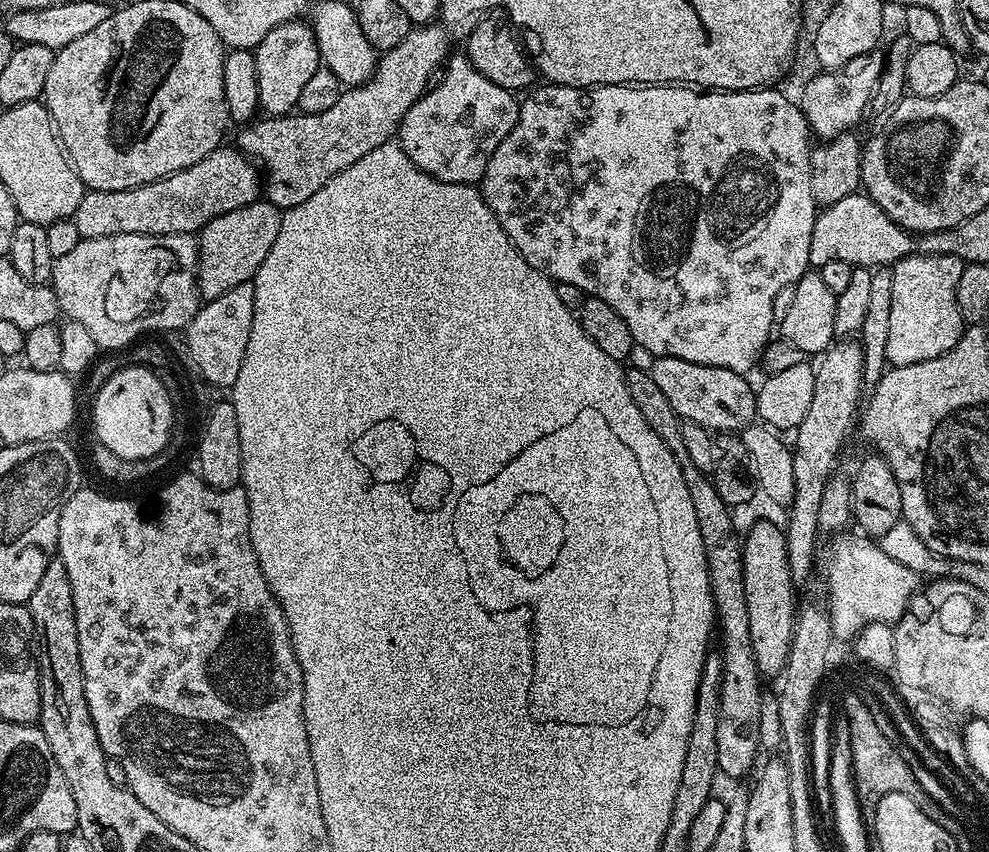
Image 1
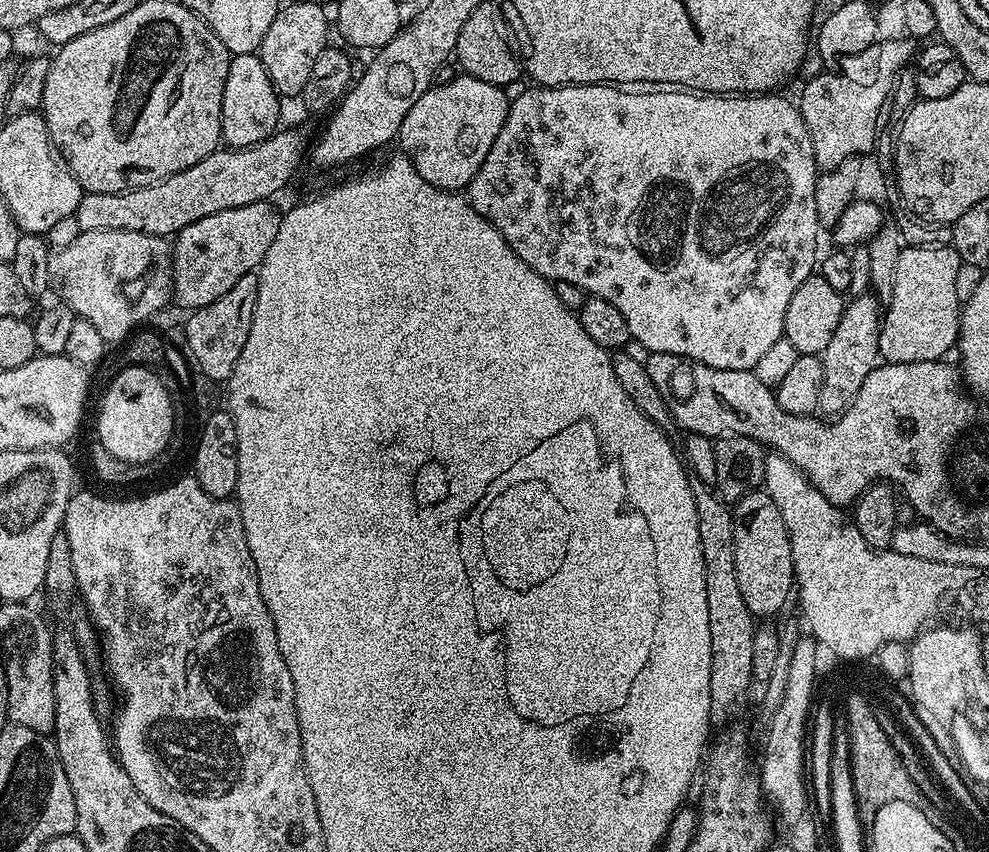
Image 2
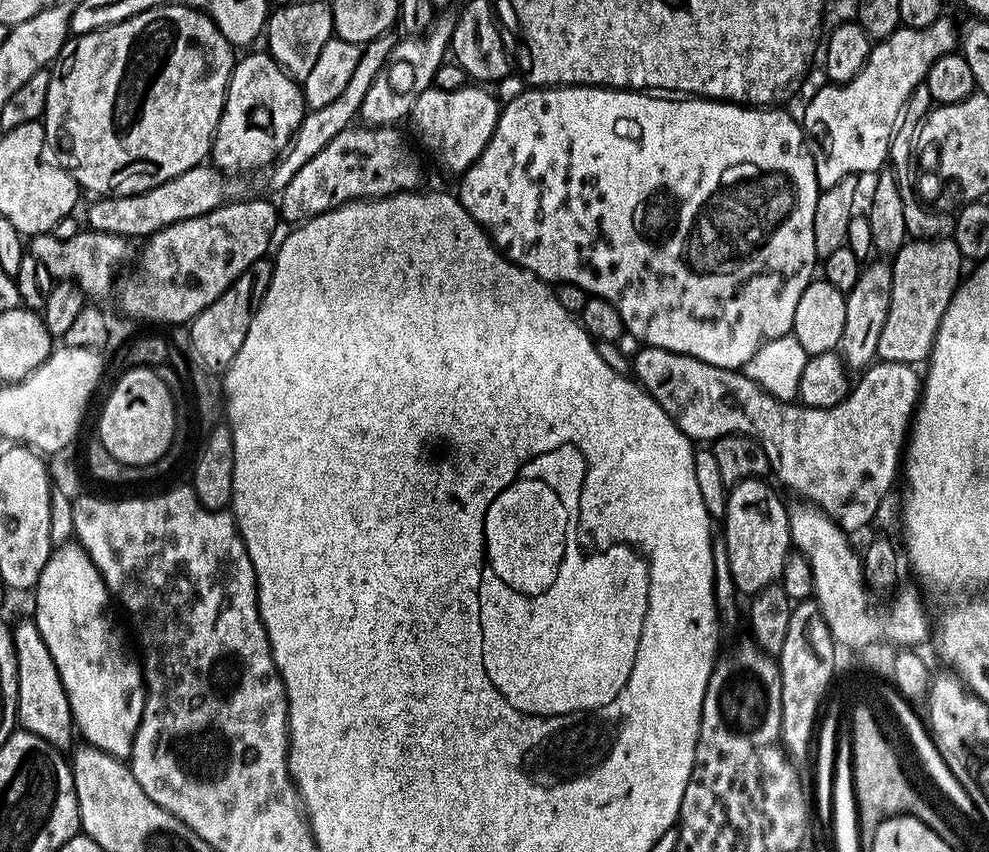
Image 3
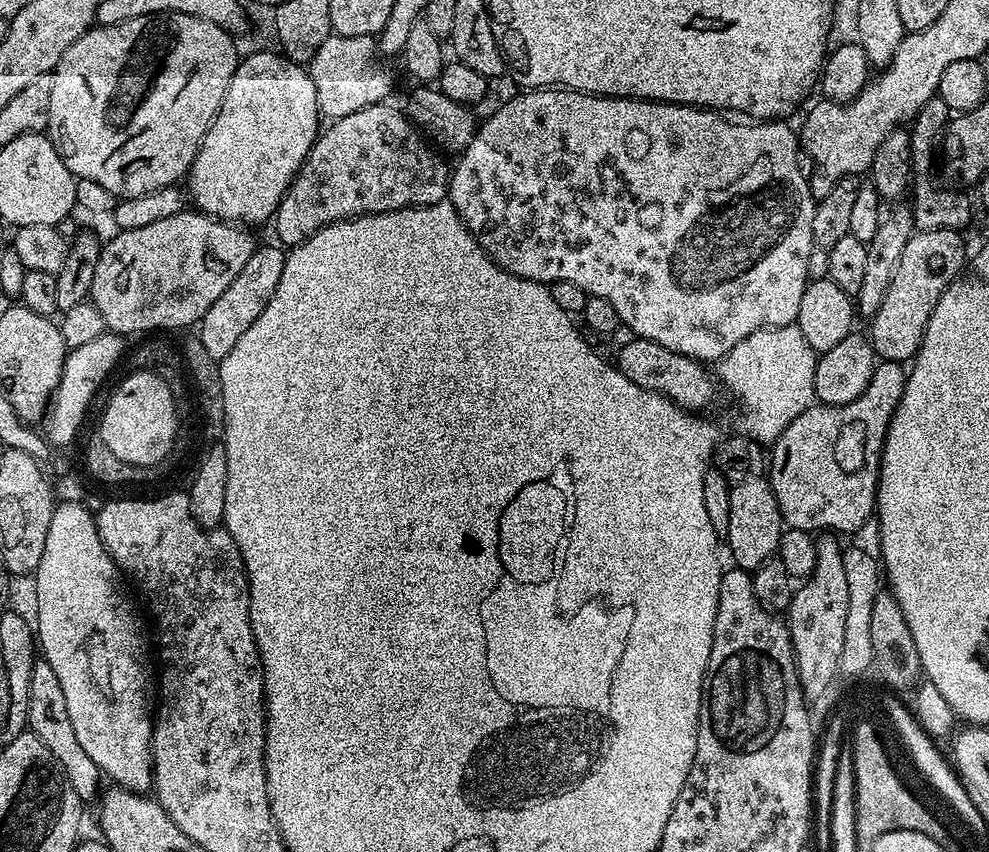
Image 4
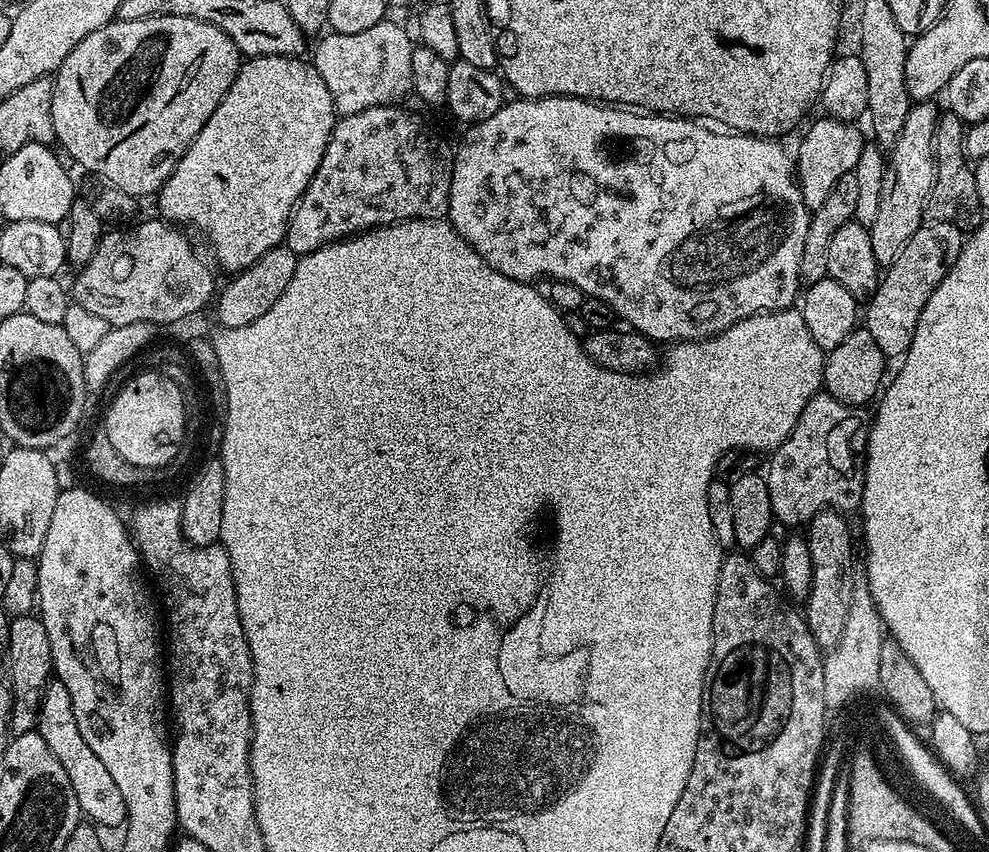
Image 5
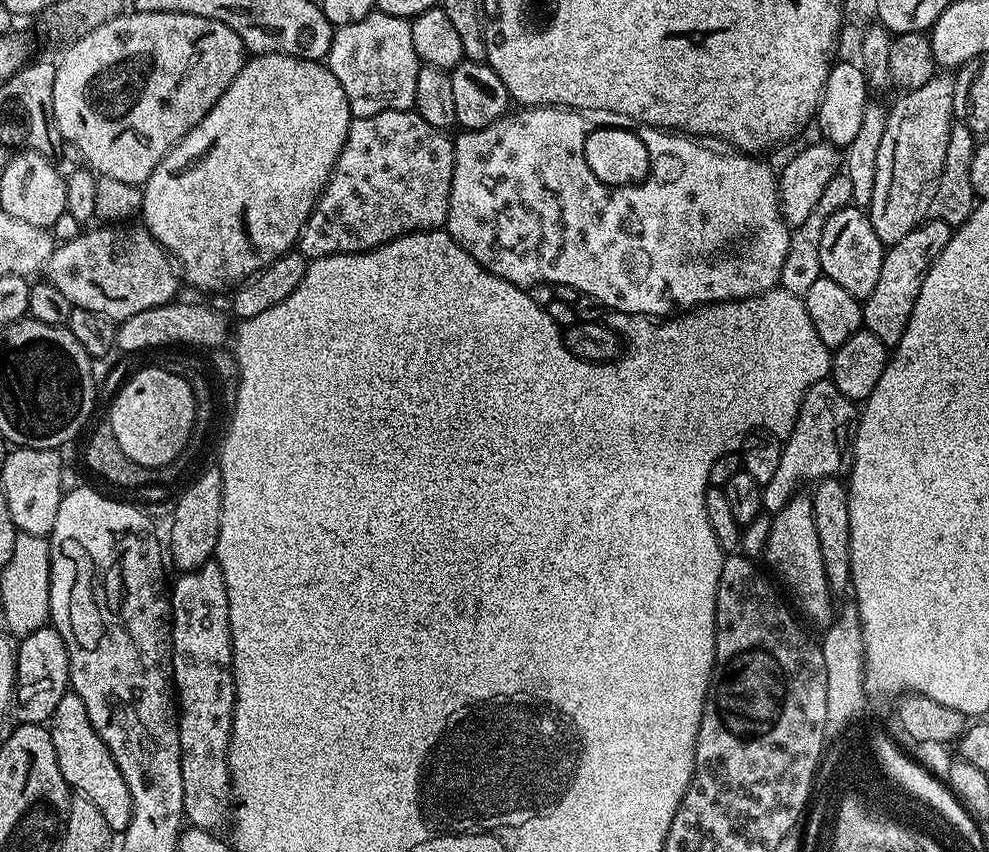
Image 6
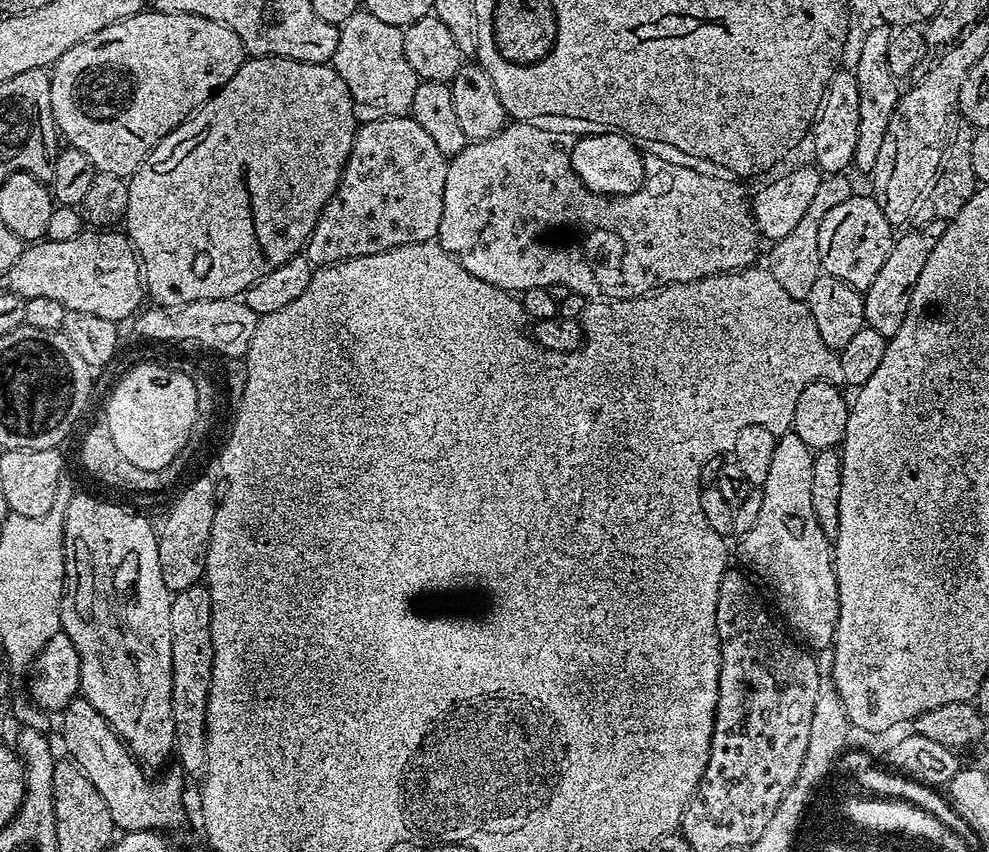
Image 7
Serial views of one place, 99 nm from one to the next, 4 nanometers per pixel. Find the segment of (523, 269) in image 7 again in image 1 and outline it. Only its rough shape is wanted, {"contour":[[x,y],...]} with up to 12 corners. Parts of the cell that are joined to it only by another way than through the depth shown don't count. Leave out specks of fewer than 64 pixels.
{"contour":[[548,82],[478,185],[633,345],[748,374],[810,268],[775,87]]}

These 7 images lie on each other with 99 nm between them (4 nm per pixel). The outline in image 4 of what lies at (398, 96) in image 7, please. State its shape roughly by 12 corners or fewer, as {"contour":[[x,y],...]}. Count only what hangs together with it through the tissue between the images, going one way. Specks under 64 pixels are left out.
{"contour":[[333,34],[310,71],[325,121],[389,99],[370,36]]}

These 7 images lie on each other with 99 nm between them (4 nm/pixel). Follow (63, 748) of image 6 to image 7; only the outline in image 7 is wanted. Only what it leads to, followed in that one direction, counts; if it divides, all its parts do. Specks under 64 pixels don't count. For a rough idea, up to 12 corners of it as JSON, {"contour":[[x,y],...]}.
{"contour":[[83,698],[62,713],[67,755],[117,829],[184,824],[185,773],[151,780]]}

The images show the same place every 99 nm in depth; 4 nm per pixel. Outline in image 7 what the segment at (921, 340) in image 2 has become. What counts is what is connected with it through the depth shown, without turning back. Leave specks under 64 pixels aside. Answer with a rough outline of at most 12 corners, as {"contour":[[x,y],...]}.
{"contour":[[944,224],[895,237],[863,293],[865,325],[898,334]]}

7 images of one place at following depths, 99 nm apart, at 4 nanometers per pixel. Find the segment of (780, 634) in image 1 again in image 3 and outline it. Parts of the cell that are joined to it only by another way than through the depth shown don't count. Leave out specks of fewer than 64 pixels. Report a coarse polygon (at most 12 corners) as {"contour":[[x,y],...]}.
{"contour":[[764,478],[728,490],[722,549],[738,593],[777,583],[793,551]]}

